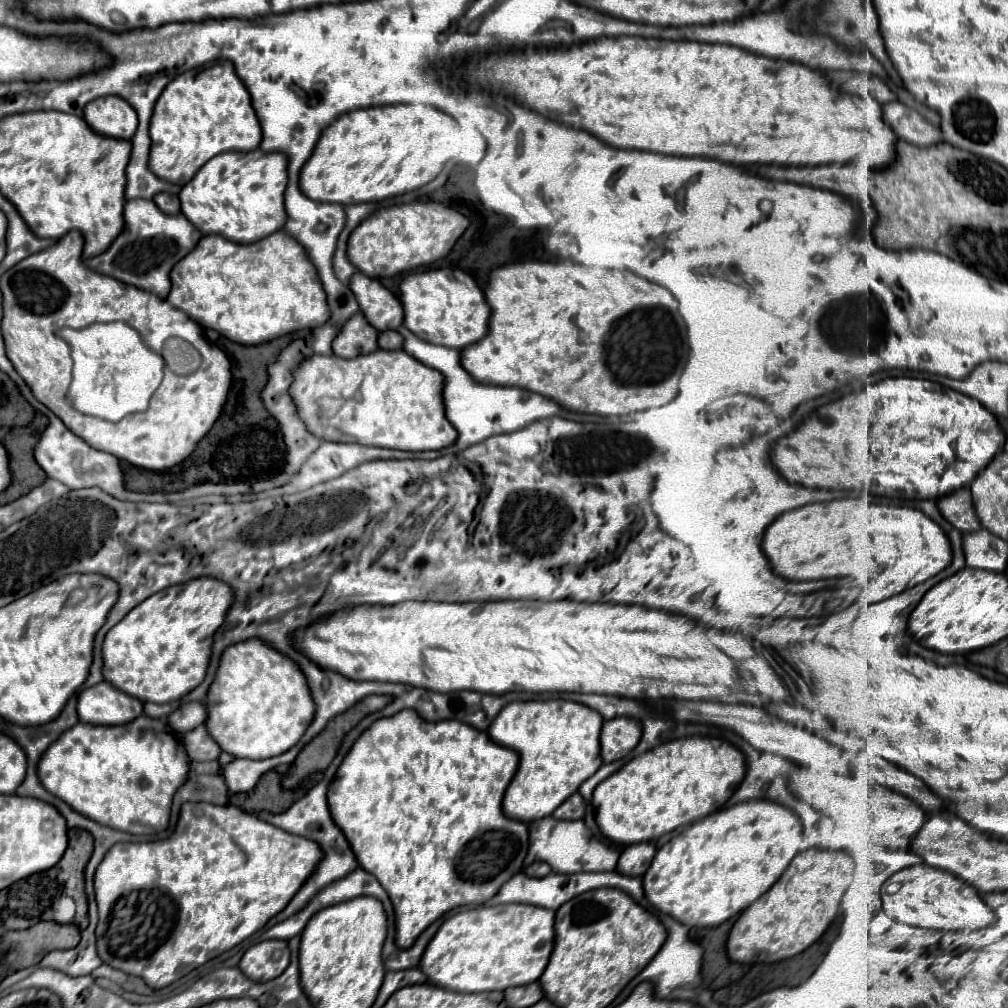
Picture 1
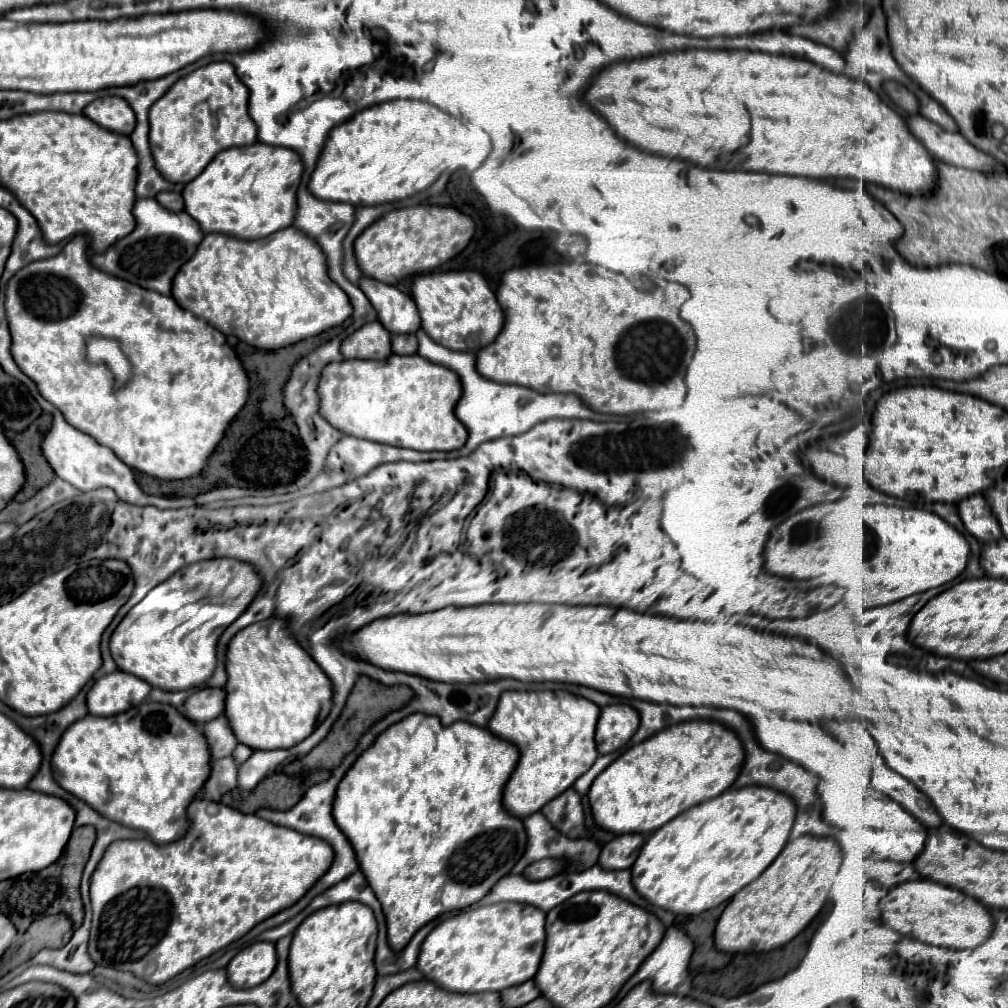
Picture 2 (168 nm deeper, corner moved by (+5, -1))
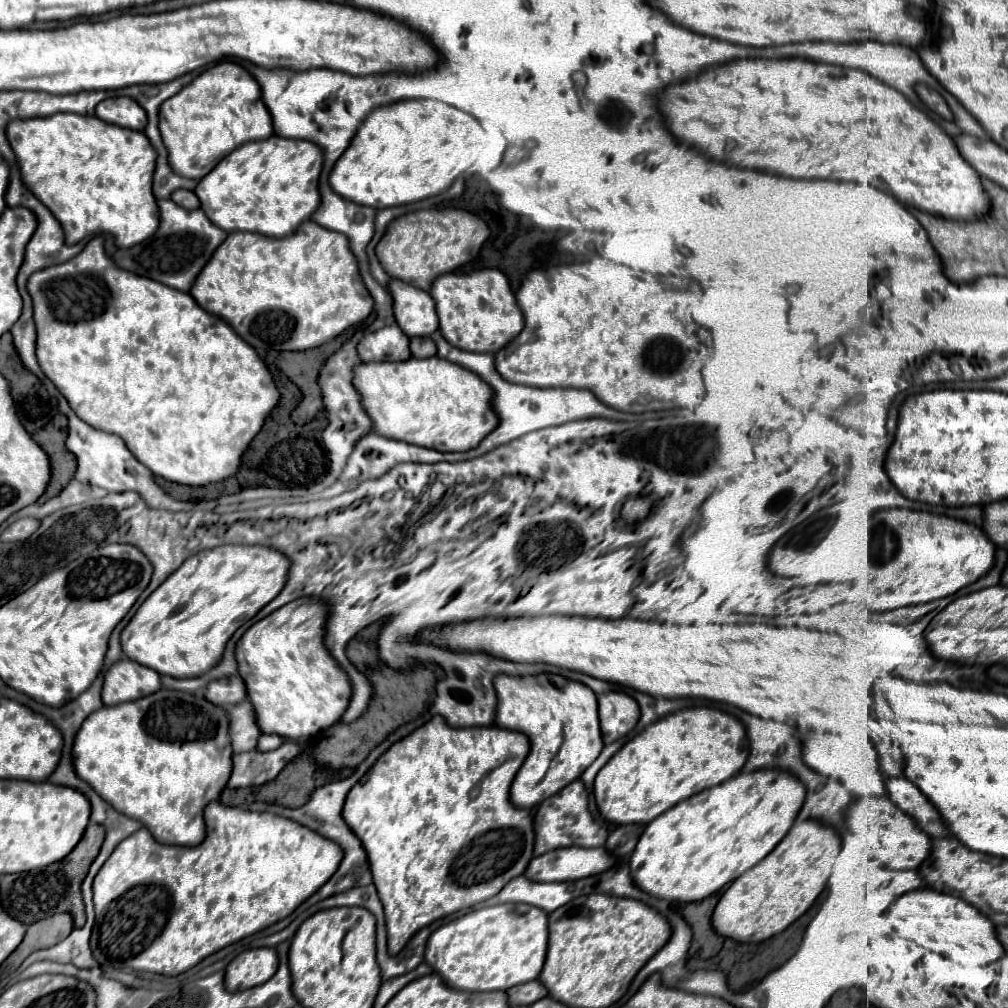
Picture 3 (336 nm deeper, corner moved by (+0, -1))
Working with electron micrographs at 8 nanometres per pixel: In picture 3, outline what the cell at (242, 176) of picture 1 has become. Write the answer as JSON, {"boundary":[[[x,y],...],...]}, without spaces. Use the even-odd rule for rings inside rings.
{"boundary":[[[273,135],[269,139],[249,141],[237,147],[199,181],[195,193],[201,199],[205,215],[229,233],[251,231],[267,237],[287,237],[317,211],[321,203],[321,169],[321,147],[311,141]]]}

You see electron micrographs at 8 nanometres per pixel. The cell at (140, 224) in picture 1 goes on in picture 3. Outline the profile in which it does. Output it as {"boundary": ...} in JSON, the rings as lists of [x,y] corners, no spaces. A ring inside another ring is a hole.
{"boundary":[[[171,199],[159,201],[159,211],[161,211],[161,225],[157,233],[131,249],[119,249],[113,255],[113,259],[119,267],[127,271],[151,277],[159,283],[165,283],[169,287],[187,293],[191,291],[191,285],[195,283],[197,275],[215,253],[215,249],[227,239],[227,233],[217,225],[213,225],[201,209],[187,211],[177,203],[173,203]]]}

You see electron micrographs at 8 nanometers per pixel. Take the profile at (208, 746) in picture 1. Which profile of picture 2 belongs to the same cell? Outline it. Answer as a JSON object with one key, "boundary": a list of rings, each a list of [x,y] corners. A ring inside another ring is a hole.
{"boundary":[[[220,715],[218,719],[212,719],[210,723],[206,723],[202,727],[202,735],[208,741],[208,749],[212,759],[220,759],[220,757],[230,757],[234,747],[238,745],[234,733],[228,727],[228,721],[224,715]]]}

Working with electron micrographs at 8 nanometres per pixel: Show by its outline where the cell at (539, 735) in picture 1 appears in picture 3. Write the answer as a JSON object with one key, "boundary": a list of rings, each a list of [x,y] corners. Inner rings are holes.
{"boundary":[[[557,673],[539,675],[497,675],[493,679],[497,691],[497,717],[495,723],[503,729],[521,731],[531,741],[531,751],[511,783],[511,803],[523,809],[539,805],[543,799],[573,783],[597,759],[603,749],[597,697],[579,683],[565,679]]]}

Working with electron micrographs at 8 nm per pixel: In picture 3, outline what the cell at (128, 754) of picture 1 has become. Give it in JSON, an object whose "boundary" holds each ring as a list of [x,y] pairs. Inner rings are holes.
{"boundary":[[[161,687],[159,691],[131,703],[101,707],[85,719],[73,745],[73,765],[107,803],[123,815],[141,821],[151,835],[165,845],[199,845],[205,839],[203,809],[219,799],[231,775],[229,715],[225,707],[213,705],[203,695]]]}

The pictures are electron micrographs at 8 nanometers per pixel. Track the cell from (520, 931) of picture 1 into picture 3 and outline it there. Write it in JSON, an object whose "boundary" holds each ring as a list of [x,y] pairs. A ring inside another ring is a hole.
{"boundary":[[[503,903],[471,911],[437,929],[427,941],[425,963],[431,965],[441,975],[441,979],[453,989],[467,992],[489,992],[497,989],[505,991],[513,985],[537,979],[545,963],[545,951],[547,951],[547,913],[539,907],[531,907],[525,903]]]}

